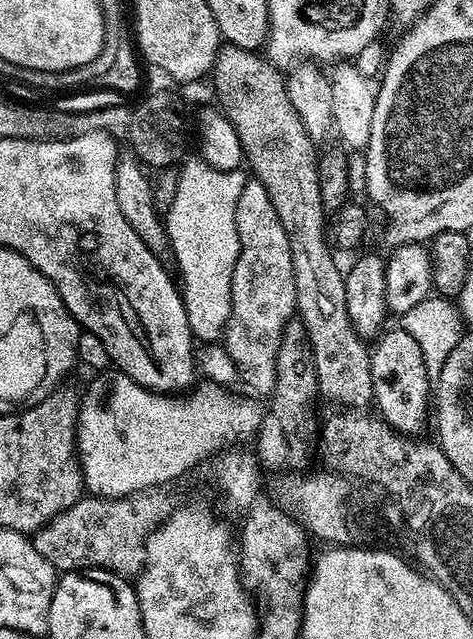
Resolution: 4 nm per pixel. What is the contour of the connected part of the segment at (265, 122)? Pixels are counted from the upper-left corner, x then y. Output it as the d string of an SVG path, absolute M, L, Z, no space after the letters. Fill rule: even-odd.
M225 45L220 53L216 56L216 64L210 71L210 78L216 81L216 94L220 97L218 102L219 109L223 111L225 117L228 118L230 124L234 126L234 130L238 134L238 140L241 141L241 148L244 150L244 158L247 165L252 165L255 181L261 182L266 188L266 192L270 192L270 200L274 204L274 212L278 212L278 220L282 220L282 228L288 233L290 240L290 256L294 264L294 284L296 285L296 309L298 311L299 321L303 322L304 330L308 334L308 342L312 345L312 363L316 366L316 384L318 394L321 399L329 398L332 402L340 402L344 408L364 408L373 401L372 397L372 356L370 346L365 339L358 336L358 332L350 324L350 312L346 312L346 284L344 283L344 274L342 270L336 267L336 262L332 259L333 247L324 240L324 214L326 215L326 207L322 200L322 192L320 191L320 171L318 169L318 150L317 145L312 143L310 136L306 132L306 128L302 128L302 120L298 120L298 112L294 112L294 104L290 104L290 96L288 95L288 83L285 75L277 70L267 57L261 56L255 50L243 50L237 46Z

